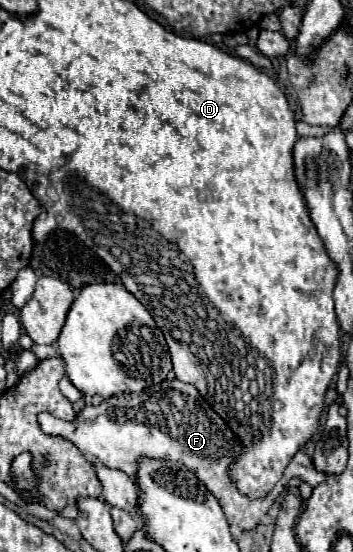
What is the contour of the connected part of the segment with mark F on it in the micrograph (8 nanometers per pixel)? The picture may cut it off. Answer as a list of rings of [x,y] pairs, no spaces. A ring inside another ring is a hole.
[[[163,380],[151,388],[145,388],[139,394],[117,394],[111,400],[101,402],[99,406],[85,406],[77,412],[75,420],[65,422],[47,412],[39,414],[39,424],[43,432],[53,436],[63,436],[71,440],[87,462],[93,466],[107,466],[123,470],[127,476],[135,476],[139,468],[139,458],[155,458],[155,460],[171,460],[185,464],[219,500],[227,522],[239,526],[241,530],[253,530],[259,520],[273,506],[277,496],[283,492],[285,484],[293,476],[301,476],[313,488],[321,484],[327,476],[323,472],[315,472],[311,458],[301,448],[289,466],[285,468],[281,480],[273,486],[273,490],[263,498],[249,498],[237,490],[229,476],[229,468],[241,456],[241,442],[235,432],[225,424],[225,420],[209,406],[209,402],[199,394],[193,384],[185,384],[175,380]],[[225,426],[227,426],[227,450],[225,450]]]

